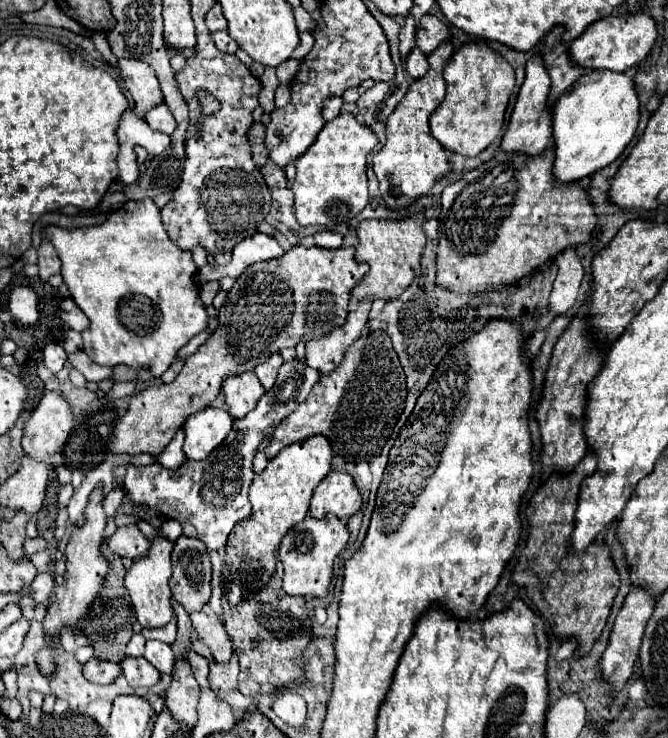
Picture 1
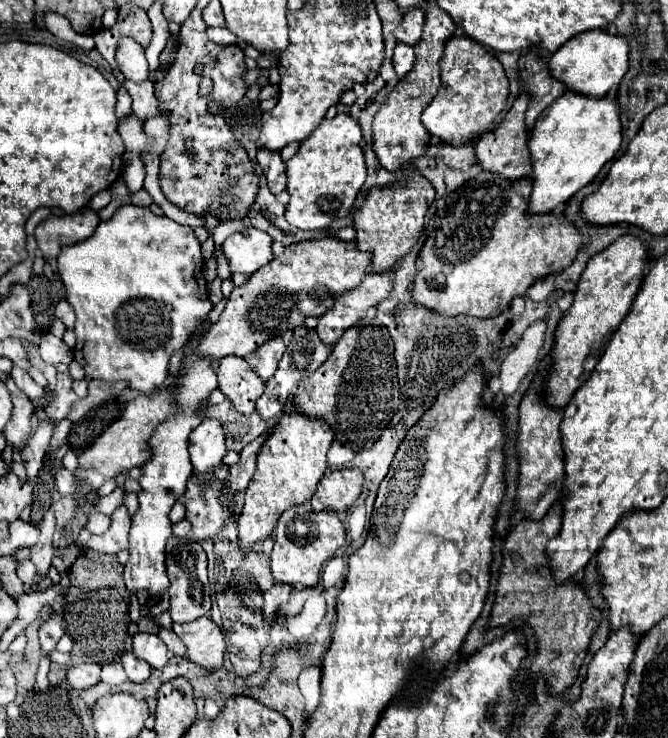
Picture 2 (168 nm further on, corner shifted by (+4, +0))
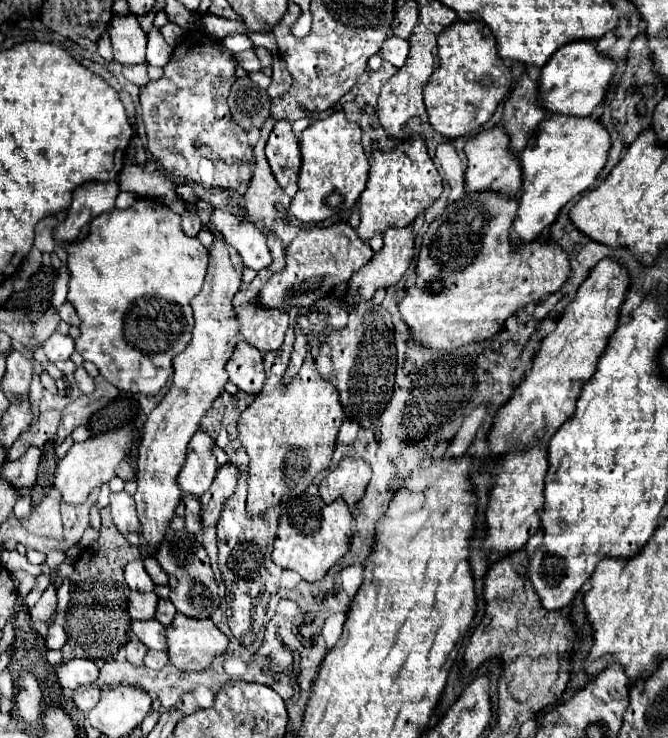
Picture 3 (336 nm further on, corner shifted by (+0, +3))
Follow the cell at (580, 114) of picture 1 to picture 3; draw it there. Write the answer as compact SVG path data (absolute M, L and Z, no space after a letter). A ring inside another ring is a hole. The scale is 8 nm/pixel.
M549 115L547 121L539 123L535 137L519 153L523 187L519 193L517 217L509 231L513 247L535 241L535 237L557 219L561 207L565 207L575 195L593 185L607 161L609 147L609 133L597 119Z

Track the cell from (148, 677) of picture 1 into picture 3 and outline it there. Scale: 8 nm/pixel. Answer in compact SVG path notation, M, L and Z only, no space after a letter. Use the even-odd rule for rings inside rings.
M131 639L127 645L125 645L125 651L127 651L127 661L133 663L133 665L143 665L143 657L147 653L147 647L143 643L139 643L139 639Z

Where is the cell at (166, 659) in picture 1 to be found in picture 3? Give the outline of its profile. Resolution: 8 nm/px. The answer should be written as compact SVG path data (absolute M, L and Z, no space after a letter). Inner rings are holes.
M147 619L147 621L133 621L131 623L133 633L149 647L149 649L159 649L165 651L167 643L165 643L165 627L157 621L157 619Z

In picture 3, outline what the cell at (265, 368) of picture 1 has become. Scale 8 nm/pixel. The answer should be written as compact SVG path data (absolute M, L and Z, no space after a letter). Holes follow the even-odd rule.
M267 233L267 245L269 245L269 251L273 255L273 263L267 267L267 269L261 269L257 273L257 277L251 281L249 289L247 291L239 291L233 299L235 303L235 311L237 311L237 317L239 317L239 323L241 323L241 335L247 343L251 343L253 347L257 347L261 353L267 353L267 351L277 351L281 345L283 345L283 337L285 337L285 331L289 327L289 317L285 311L279 311L279 309L267 309L263 305L259 305L259 291L261 287L267 283L267 279L281 271L285 267L285 247L281 243L281 239L275 235L275 233Z

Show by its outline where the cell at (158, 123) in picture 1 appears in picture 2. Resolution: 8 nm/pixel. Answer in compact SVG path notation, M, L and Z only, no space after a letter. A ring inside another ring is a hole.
M125 80L125 86L129 90L129 96L133 98L133 114L139 120L149 120L153 116L159 116L159 100L155 98L153 84L149 80L141 84Z

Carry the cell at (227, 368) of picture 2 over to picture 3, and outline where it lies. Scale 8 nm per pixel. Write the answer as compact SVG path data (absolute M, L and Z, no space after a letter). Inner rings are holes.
M239 341L225 369L229 373L229 381L235 383L241 391L251 395L261 391L265 371L263 371L263 355L259 349Z

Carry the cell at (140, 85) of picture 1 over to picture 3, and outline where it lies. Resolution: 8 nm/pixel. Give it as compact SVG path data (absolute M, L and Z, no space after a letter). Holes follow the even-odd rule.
M111 15L109 21L109 39L113 45L115 61L123 65L137 65L145 63L145 47L147 47L147 35L139 27L139 21L135 15Z

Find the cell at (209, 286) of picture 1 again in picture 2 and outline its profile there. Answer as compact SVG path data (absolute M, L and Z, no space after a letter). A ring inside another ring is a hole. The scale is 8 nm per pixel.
M215 246L213 256L217 259L218 263L217 275L222 280L228 279L231 276L231 271L221 246Z

